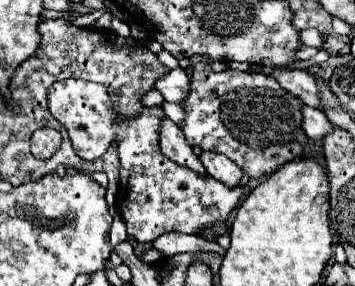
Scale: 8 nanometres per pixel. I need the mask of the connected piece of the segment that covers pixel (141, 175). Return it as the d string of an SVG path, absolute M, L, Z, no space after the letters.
M66 79L50 87L48 107L50 113L68 129L72 145L82 159L94 161L108 149L112 141L118 142L122 169L116 205L126 221L128 235L136 237L140 243L152 243L168 231L198 233L206 225L224 221L248 191L246 185L228 187L212 177L202 177L168 161L168 157L160 153L160 127L162 119L166 117L160 105L144 107L144 111L132 121L114 123L118 113L112 109L104 85L82 79Z

